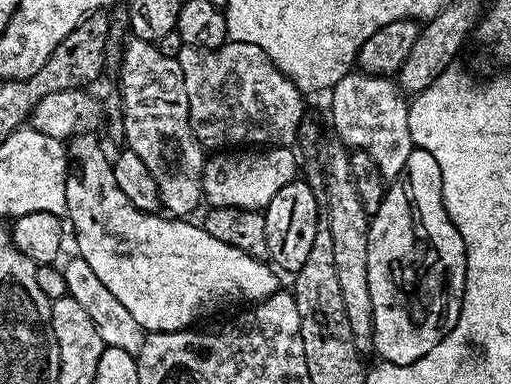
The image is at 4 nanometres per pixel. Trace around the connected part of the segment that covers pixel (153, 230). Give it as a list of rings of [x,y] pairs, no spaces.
[[[85,132],[83,134],[75,135],[67,143],[66,149],[68,151],[68,157],[71,162],[71,170],[70,170],[70,177],[68,183],[66,184],[66,204],[68,205],[68,213],[66,215],[67,221],[70,223],[72,221],[72,226],[76,229],[76,246],[78,249],[79,257],[84,258],[86,260],[86,264],[90,264],[90,268],[94,268],[95,274],[98,276],[98,280],[102,280],[102,284],[106,284],[106,288],[110,288],[110,292],[114,292],[114,296],[118,296],[118,300],[123,306],[126,307],[126,312],[130,312],[130,316],[134,316],[134,320],[138,320],[138,324],[143,328],[145,332],[174,332],[175,330],[187,330],[189,328],[195,327],[197,325],[196,322],[199,318],[204,318],[207,314],[212,314],[215,310],[220,310],[223,306],[232,306],[235,302],[244,302],[240,304],[255,304],[261,302],[264,298],[269,298],[270,295],[277,293],[281,289],[280,282],[276,279],[277,271],[273,269],[271,265],[267,261],[261,260],[259,258],[252,258],[246,252],[242,252],[238,248],[234,248],[230,244],[222,244],[222,240],[214,240],[214,236],[210,236],[210,232],[206,232],[203,228],[203,225],[197,224],[196,226],[192,223],[192,220],[173,220],[171,217],[163,216],[164,218],[159,218],[161,215],[156,212],[149,212],[146,210],[139,210],[138,208],[134,208],[134,204],[130,204],[130,200],[126,200],[126,195],[122,192],[122,188],[118,188],[118,184],[114,181],[114,172],[112,171],[112,164],[109,158],[109,155],[104,155],[104,150],[100,147],[100,142],[96,139],[97,135],[92,132]]]

